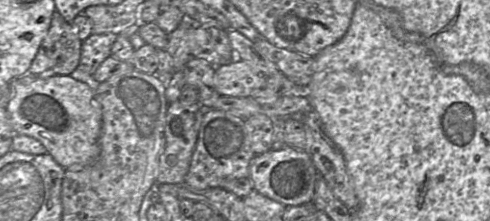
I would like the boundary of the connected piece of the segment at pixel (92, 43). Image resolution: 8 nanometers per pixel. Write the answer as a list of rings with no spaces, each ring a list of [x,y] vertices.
[[[113,33],[91,34],[83,41],[77,69],[94,75],[100,64],[112,55],[111,48],[117,36]]]

